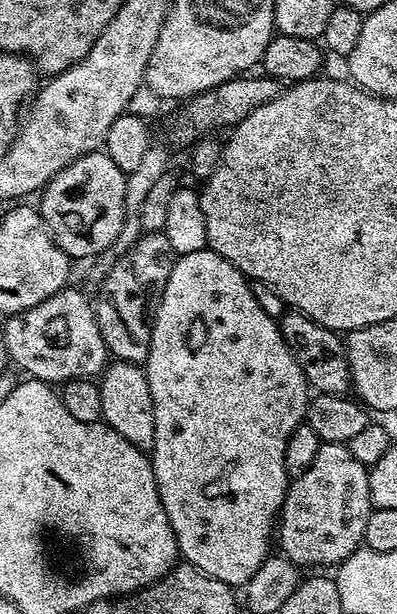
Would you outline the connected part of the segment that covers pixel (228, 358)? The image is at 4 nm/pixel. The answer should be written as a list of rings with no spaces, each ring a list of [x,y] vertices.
[[[208,247],[191,251],[191,255],[180,255],[174,260],[167,287],[161,293],[161,300],[155,305],[151,347],[143,368],[147,375],[147,383],[151,387],[151,399],[155,407],[155,439],[151,450],[155,483],[159,499],[163,503],[163,511],[167,511],[167,519],[175,531],[178,554],[188,564],[211,575],[211,579],[219,579],[219,583],[230,587],[243,587],[251,579],[251,575],[259,571],[259,567],[271,553],[269,540],[272,537],[274,540],[281,504],[285,501],[285,493],[289,490],[291,480],[285,466],[287,439],[291,439],[294,431],[305,421],[305,413],[309,410],[311,400],[311,386],[305,380],[305,371],[287,347],[280,324],[269,317],[267,311],[263,311],[263,307],[259,307],[250,278]]]

